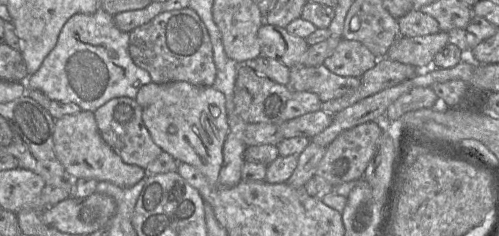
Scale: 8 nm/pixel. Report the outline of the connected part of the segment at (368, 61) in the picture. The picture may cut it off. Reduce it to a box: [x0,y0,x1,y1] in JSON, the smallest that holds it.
[324,38,377,78]

